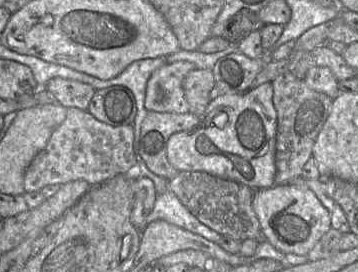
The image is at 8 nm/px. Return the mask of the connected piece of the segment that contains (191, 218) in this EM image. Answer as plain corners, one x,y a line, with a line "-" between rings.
170,190
157,195
154,207
146,218
146,224
155,220
164,220
217,244
221,237
219,233
201,223

